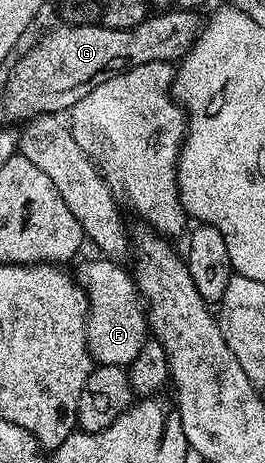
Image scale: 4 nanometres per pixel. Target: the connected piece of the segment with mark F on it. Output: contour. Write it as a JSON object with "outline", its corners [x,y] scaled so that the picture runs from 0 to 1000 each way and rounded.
{"outline":[[[389,551],[358,559],[325,566],[294,587],[294,605],[332,641],[332,758],[351,782],[483,793],[566,728],[551,661],[502,592],[453,575],[464,570]]]}

